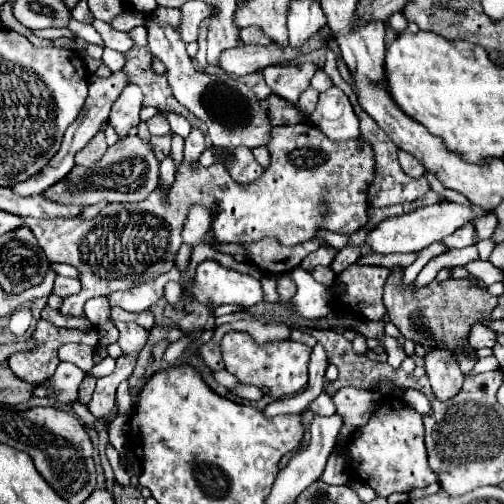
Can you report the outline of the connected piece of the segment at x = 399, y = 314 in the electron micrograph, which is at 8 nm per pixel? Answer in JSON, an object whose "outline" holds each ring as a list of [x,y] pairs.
{"outline":[[[395,266],[393,276],[387,280],[387,286],[385,286],[383,300],[387,300],[389,318],[399,326],[405,338],[419,342],[425,348],[449,344],[457,352],[457,360],[463,374],[469,374],[475,366],[473,362],[477,360],[477,354],[473,352],[473,348],[465,344],[465,336],[469,336],[469,328],[473,324],[481,322],[481,318],[491,316],[491,310],[495,308],[497,298],[491,296],[487,290],[471,286],[467,280],[451,280],[451,278],[445,282],[433,280],[431,284],[413,292],[411,286],[401,286],[401,276],[403,276],[403,268]]]}

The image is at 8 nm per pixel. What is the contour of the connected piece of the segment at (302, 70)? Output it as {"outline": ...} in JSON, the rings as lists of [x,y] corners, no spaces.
{"outline":[[[291,64],[291,66],[267,66],[263,70],[267,86],[273,90],[273,94],[281,96],[289,104],[297,104],[299,94],[309,86],[311,76],[315,74],[317,64]]]}

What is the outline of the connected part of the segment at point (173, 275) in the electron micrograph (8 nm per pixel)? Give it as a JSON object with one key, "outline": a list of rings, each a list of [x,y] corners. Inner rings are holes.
{"outline":[[[173,268],[173,272],[167,272],[165,276],[159,276],[157,280],[151,280],[149,284],[139,284],[137,288],[131,288],[127,292],[115,292],[109,294],[107,300],[111,306],[119,306],[129,312],[139,312],[151,308],[159,298],[163,298],[163,288],[167,282],[179,282],[179,270]]]}

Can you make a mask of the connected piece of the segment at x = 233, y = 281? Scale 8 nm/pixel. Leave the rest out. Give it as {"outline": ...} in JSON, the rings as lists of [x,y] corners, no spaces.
{"outline":[[[205,260],[197,266],[193,294],[197,302],[213,302],[215,306],[237,304],[249,308],[265,302],[265,294],[257,278],[253,278],[251,274],[229,270],[213,260]]]}

